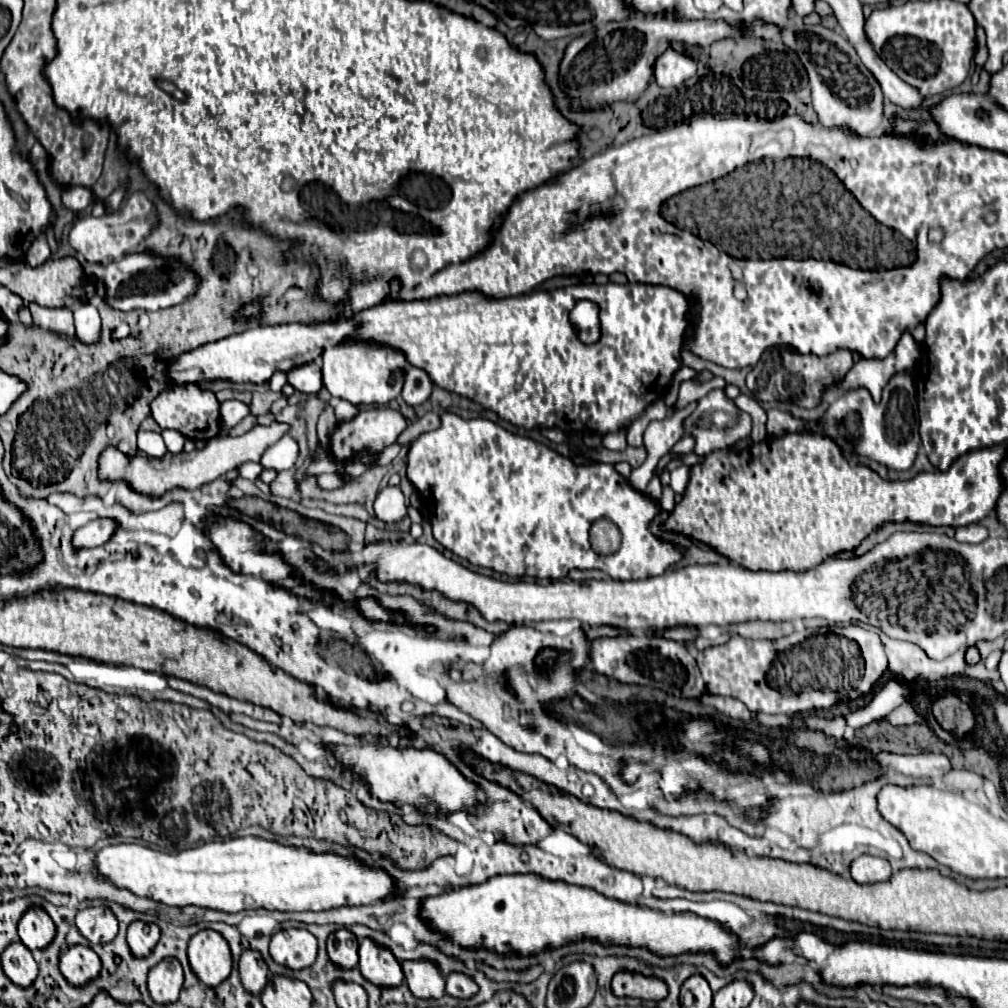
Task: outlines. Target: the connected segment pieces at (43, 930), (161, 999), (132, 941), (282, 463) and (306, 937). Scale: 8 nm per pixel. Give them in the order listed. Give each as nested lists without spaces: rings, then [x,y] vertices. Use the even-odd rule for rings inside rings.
[[[32,907],[28,909],[20,923],[18,923],[18,935],[20,935],[20,941],[30,949],[44,949],[52,937],[56,933],[56,925],[54,921],[50,919],[50,915],[42,909],[42,907]]]
[[[166,957],[148,973],[148,991],[156,1003],[174,1003],[182,989],[184,973],[178,959]]]
[[[134,921],[128,927],[128,945],[136,957],[146,957],[160,937],[160,927],[156,923]]]
[[[284,435],[278,443],[264,452],[260,463],[264,465],[264,469],[282,471],[282,469],[292,469],[296,459],[298,459],[298,443],[294,437]]]
[[[288,929],[272,935],[270,955],[290,969],[304,969],[316,961],[318,939],[308,929]]]

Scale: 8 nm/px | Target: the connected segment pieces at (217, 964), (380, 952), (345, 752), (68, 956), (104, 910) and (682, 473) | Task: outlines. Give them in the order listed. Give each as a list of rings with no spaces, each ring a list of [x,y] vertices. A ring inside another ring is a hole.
[[[202,929],[190,939],[188,961],[198,979],[208,987],[220,985],[232,971],[228,941],[214,929]]]
[[[366,937],[360,943],[358,953],[360,953],[358,969],[374,985],[396,987],[396,985],[400,985],[404,981],[402,965],[388,947],[384,947],[384,945],[376,943],[374,939]]]
[[[336,745],[336,759],[344,767],[356,767],[356,771],[366,771],[366,783],[372,795],[380,801],[392,801],[398,807],[408,805],[434,805],[438,813],[448,813],[452,809],[472,809],[478,803],[478,787],[470,783],[454,765],[446,761],[444,755],[424,749],[376,749],[374,745],[352,747]]]
[[[70,945],[60,957],[60,971],[70,985],[82,987],[100,973],[98,955],[86,945]]]
[[[96,905],[78,911],[76,927],[90,943],[108,943],[118,933],[118,919],[110,907]]]
[[[688,466],[679,467],[679,472],[670,472],[670,485],[672,485],[672,489],[676,491],[676,495],[682,495],[682,493],[686,493],[688,476]]]

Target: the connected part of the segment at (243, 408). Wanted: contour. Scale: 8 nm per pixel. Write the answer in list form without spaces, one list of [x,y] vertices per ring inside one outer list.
[[[230,399],[230,401],[224,401],[222,407],[220,407],[220,435],[228,435],[228,427],[230,425],[236,425],[238,421],[242,421],[246,415],[248,415],[250,407],[242,401],[236,401],[236,399]]]

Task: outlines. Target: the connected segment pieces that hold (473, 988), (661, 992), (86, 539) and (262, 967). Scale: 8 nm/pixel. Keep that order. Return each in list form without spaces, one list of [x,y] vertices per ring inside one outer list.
[[[454,971],[454,973],[450,973],[446,977],[446,991],[452,997],[466,999],[466,997],[472,997],[472,995],[478,993],[478,985],[476,985],[476,981],[470,975]]]
[[[618,971],[612,979],[612,991],[618,997],[640,997],[660,1001],[668,993],[668,985],[658,977],[646,977],[642,973]]]
[[[94,519],[74,533],[74,547],[98,547],[112,539],[116,533],[116,519]]]
[[[246,949],[238,961],[240,979],[246,991],[258,995],[268,979],[268,967],[256,949]]]

